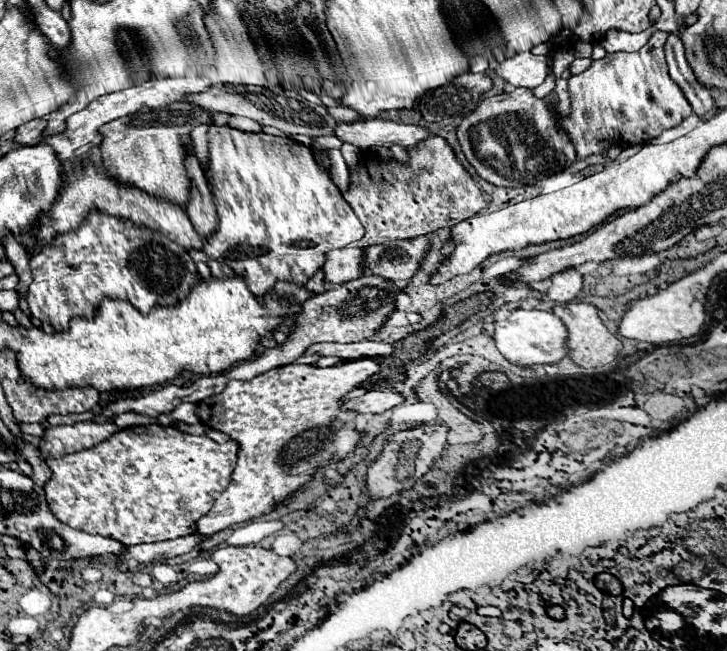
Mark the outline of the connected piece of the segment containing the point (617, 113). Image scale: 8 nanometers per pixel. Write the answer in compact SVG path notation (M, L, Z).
M655 31L645 47L641 47L635 53L607 53L603 59L593 61L593 65L569 79L569 99L571 99L571 111L569 115L561 115L557 105L559 101L549 101L549 109L557 115L557 125L561 131L565 131L571 139L571 143L577 149L577 159L587 159L591 155L603 155L607 157L607 151L615 145L623 145L623 139L627 139L627 147L647 143L655 137L659 137L663 131L673 129L681 125L683 119L687 119L693 109L687 101L683 89L671 79L667 59L665 59L665 43L669 33Z

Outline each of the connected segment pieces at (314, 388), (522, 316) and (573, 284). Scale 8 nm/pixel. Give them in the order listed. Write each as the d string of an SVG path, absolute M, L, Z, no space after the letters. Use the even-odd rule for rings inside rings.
M373 359L343 361L327 369L283 365L251 381L229 381L219 395L201 401L201 423L227 433L239 443L239 463L233 471L233 483L221 493L211 511L195 523L195 533L211 537L235 523L267 513L305 485L317 469L353 451L361 435L355 431L355 413L341 409L341 397L377 371L379 365Z
M515 309L507 319L495 321L493 333L497 349L515 365L541 365L541 363L555 363L567 355L565 339L567 331L561 319L557 319L549 311L537 309Z
M567 267L551 277L553 285L547 291L547 297L555 303L567 303L577 299L581 287L583 287L583 275L575 267Z

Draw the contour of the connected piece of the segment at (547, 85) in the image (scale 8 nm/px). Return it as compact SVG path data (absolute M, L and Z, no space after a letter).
M549 71L549 77L539 87L533 89L533 95L539 97L539 99L545 99L553 93L553 89L555 89L555 75L553 75L553 71Z

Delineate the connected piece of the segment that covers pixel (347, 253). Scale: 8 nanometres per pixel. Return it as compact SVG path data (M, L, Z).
M343 247L325 253L325 263L323 263L323 273L325 273L325 283L329 285L341 285L347 281L357 279L361 271L361 251L359 247Z

